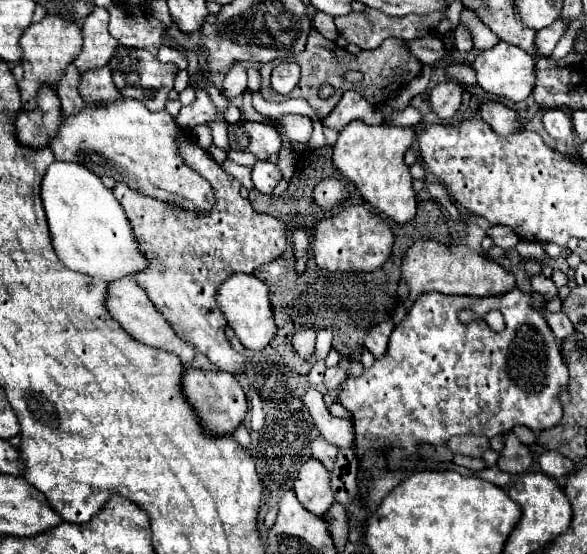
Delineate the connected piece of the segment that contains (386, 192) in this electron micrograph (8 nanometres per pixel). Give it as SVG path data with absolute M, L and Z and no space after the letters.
M352 121L346 125L334 145L334 167L356 185L356 191L374 209L386 213L388 219L404 225L416 215L416 193L412 189L412 175L404 163L404 153L412 143L410 127L394 125L366 125L362 121Z

